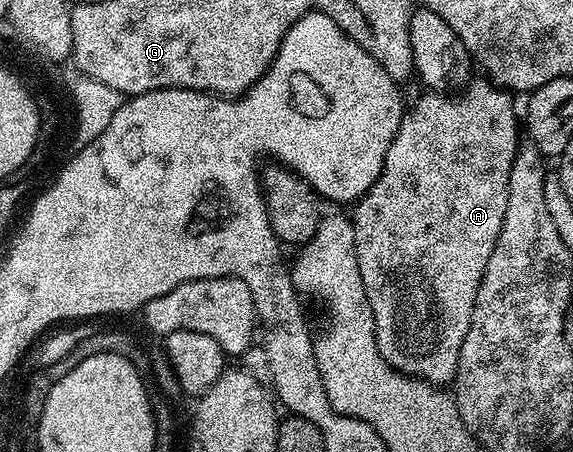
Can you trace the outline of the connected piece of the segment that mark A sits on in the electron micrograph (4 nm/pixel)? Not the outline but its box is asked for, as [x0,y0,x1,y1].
[354,77,521,385]

